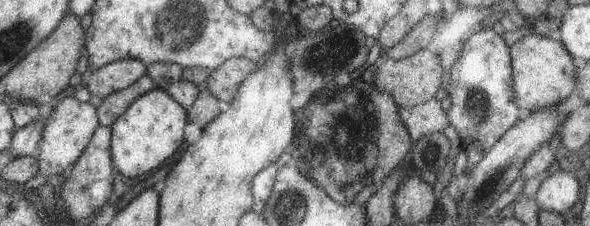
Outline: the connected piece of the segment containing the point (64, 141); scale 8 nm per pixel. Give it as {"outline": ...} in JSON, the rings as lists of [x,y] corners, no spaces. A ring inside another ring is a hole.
{"outline":[[[72,94],[64,96],[46,120],[42,139],[38,143],[35,154],[33,154],[40,168],[39,173],[48,178],[52,174],[63,173],[67,166],[74,164],[83,154],[99,125],[98,110],[91,103],[81,102]]]}

